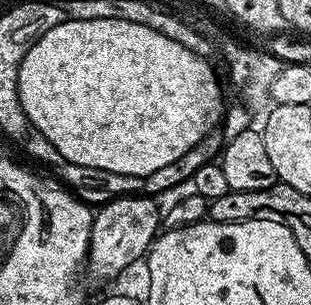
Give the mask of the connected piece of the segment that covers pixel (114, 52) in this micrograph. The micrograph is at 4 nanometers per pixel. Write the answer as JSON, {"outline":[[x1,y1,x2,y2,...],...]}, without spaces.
{"outline":[[115,16,76,18,73,22,72,19,65,20,62,24,50,28,50,32,43,34,30,48,30,52,26,52,20,65,18,92,22,100,22,108,32,122,32,126,38,134,42,135,51,149,53,146,64,157,65,163,145,179,148,174,156,172,158,168,165,168,168,164,173,164,183,157,186,152,190,152,190,148,194,148,194,144,198,144,207,134,213,133,221,125,226,101,224,102,223,96,220,95,220,82,212,71,212,64,209,59,198,56,190,48,178,44,178,40,170,40,170,36,162,36,162,32,154,32,154,28,146,28,146,24,118,20]]}

